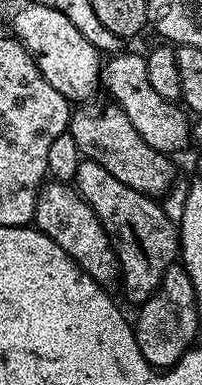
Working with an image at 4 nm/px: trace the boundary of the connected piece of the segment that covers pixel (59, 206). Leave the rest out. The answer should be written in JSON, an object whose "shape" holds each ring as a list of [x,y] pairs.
{"shape":[[[66,183],[47,184],[38,194],[33,224],[44,235],[48,235],[48,239],[55,241],[99,285],[110,287],[113,281],[115,284],[119,280],[118,256],[114,254],[106,229],[98,221],[90,204],[78,194],[77,188]]]}

